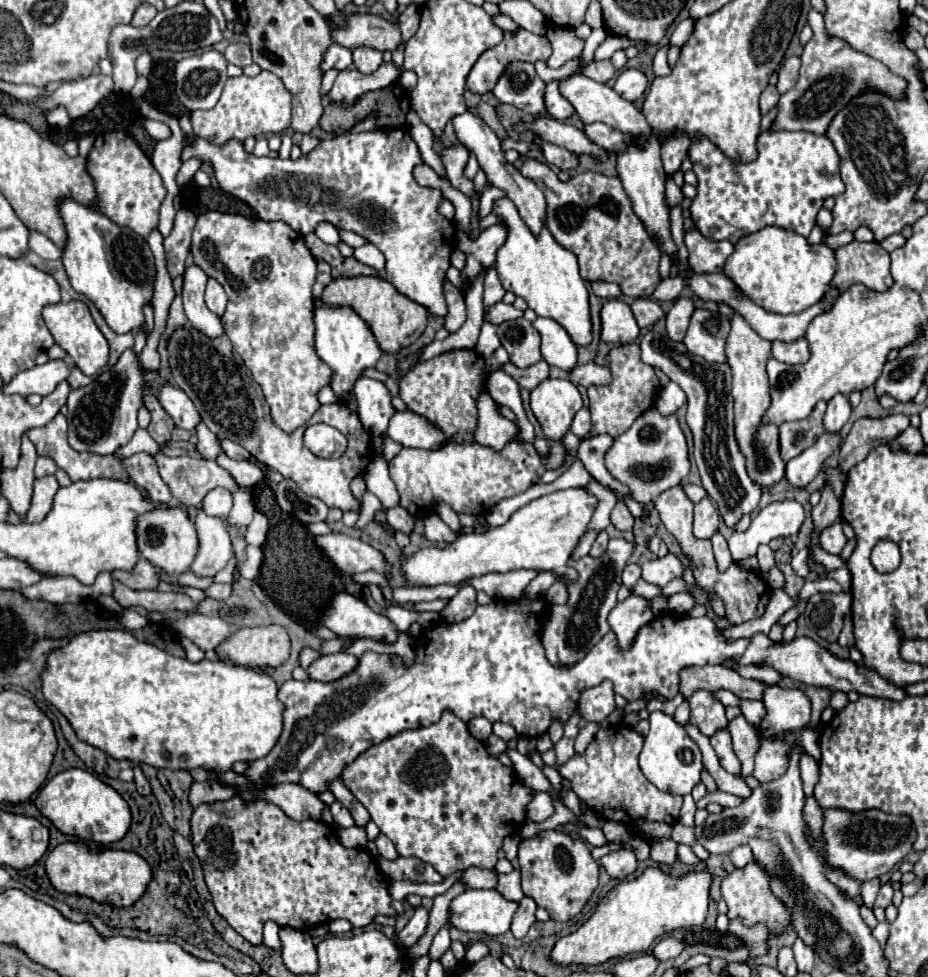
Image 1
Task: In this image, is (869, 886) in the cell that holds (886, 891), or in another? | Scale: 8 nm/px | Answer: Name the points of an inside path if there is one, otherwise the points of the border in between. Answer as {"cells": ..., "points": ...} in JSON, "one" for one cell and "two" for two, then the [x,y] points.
{"cells":"two","points":[[873,907],[876,897],[880,892],[881,884],[884,884]]}

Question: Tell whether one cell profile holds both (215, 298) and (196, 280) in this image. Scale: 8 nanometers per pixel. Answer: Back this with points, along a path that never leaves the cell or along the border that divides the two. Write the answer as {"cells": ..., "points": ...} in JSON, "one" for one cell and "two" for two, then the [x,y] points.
{"cells":"two","points":[[209,278],[205,290],[205,302],[208,306],[208,309],[210,309],[212,313],[215,313],[219,318],[221,318]]}

